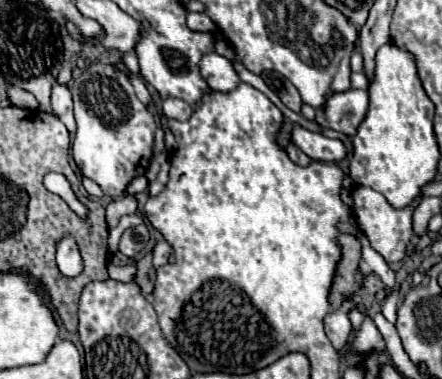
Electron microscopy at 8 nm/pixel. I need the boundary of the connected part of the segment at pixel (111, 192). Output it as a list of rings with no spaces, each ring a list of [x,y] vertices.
[[[92,63],[86,67],[72,79],[70,93],[78,125],[72,143],[72,159],[84,177],[100,185],[104,195],[122,197],[128,183],[148,169],[158,123],[152,111],[134,95],[128,77],[110,63]]]

